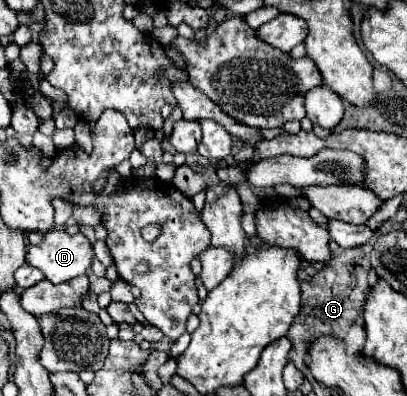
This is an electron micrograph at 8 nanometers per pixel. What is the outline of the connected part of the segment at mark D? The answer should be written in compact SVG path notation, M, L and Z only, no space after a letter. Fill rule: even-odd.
M62 228L48 230L38 246L26 252L26 264L38 268L50 282L60 284L84 274L94 258L94 250L84 234L66 234Z

